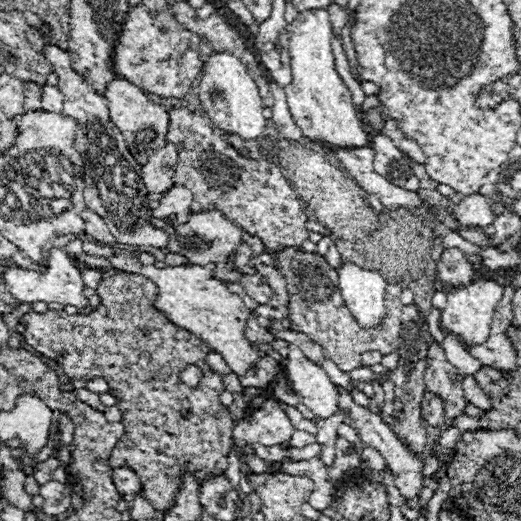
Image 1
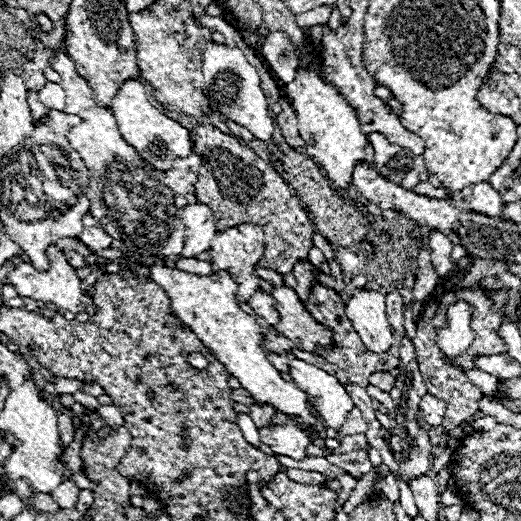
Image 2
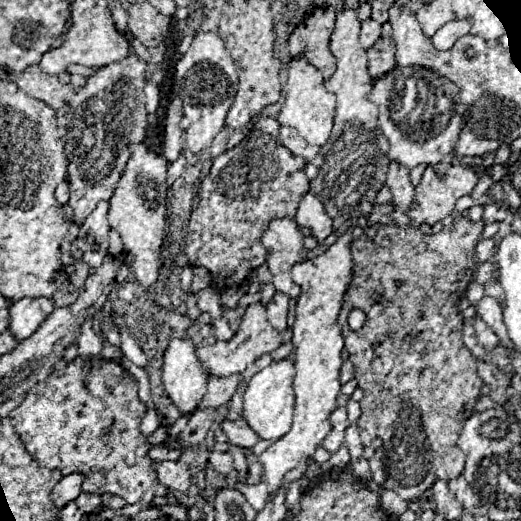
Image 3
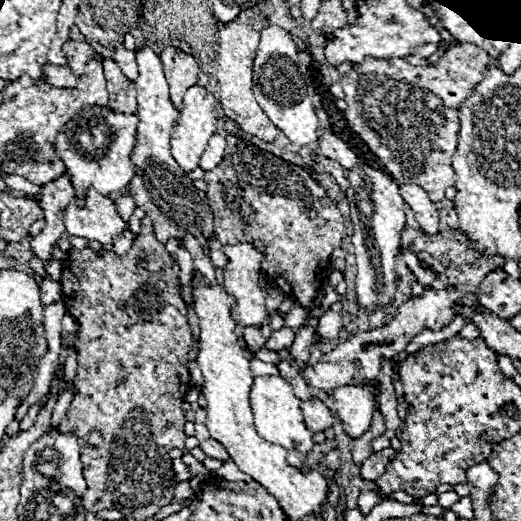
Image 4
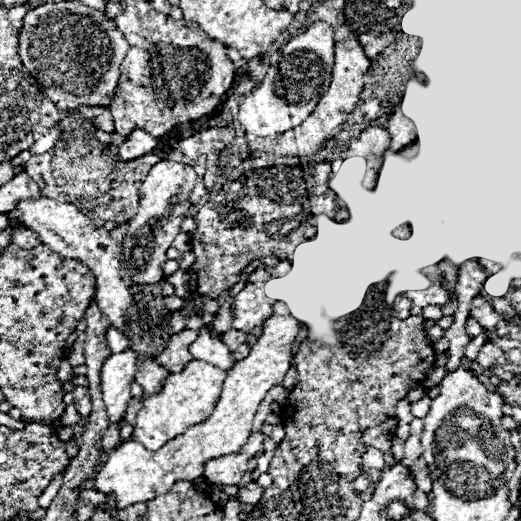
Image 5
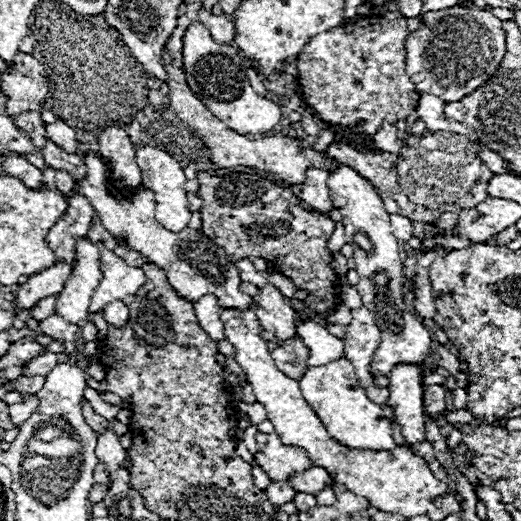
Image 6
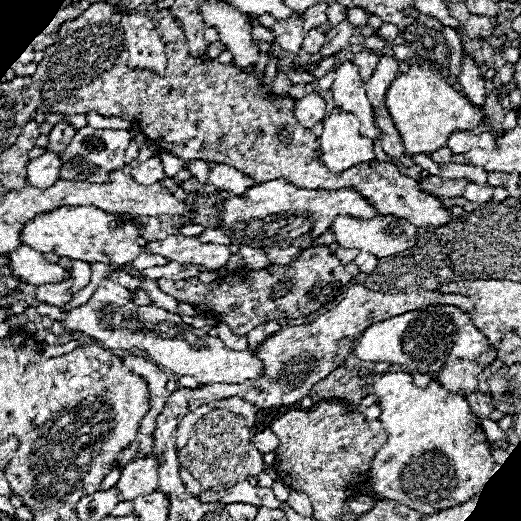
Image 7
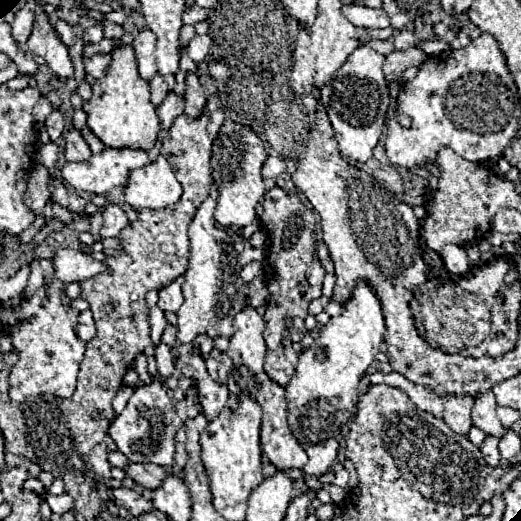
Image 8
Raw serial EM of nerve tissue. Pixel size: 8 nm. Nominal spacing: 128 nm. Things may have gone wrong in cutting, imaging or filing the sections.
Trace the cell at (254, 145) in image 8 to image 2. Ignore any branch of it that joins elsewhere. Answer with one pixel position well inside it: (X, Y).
(157, 136)

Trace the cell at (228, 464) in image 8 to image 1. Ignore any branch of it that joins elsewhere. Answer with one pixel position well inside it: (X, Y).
(313, 387)

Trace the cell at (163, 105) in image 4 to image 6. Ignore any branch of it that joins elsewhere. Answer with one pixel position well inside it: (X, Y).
(196, 266)

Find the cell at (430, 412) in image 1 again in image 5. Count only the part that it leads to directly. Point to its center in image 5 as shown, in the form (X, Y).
(81, 402)

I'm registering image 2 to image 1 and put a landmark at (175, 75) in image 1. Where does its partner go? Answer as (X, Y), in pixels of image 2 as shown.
(181, 75)

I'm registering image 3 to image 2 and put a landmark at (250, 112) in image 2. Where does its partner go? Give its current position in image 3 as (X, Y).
(204, 118)

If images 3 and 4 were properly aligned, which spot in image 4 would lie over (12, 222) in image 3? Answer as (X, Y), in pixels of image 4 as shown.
(507, 200)

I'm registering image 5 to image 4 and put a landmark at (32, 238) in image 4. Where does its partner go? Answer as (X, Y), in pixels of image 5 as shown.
(484, 331)

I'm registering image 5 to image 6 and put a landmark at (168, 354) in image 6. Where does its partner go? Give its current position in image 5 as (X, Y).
(352, 354)

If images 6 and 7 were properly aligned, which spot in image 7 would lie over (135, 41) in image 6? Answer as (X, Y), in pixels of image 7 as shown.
(510, 294)

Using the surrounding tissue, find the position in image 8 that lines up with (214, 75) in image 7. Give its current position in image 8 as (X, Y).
(77, 297)

